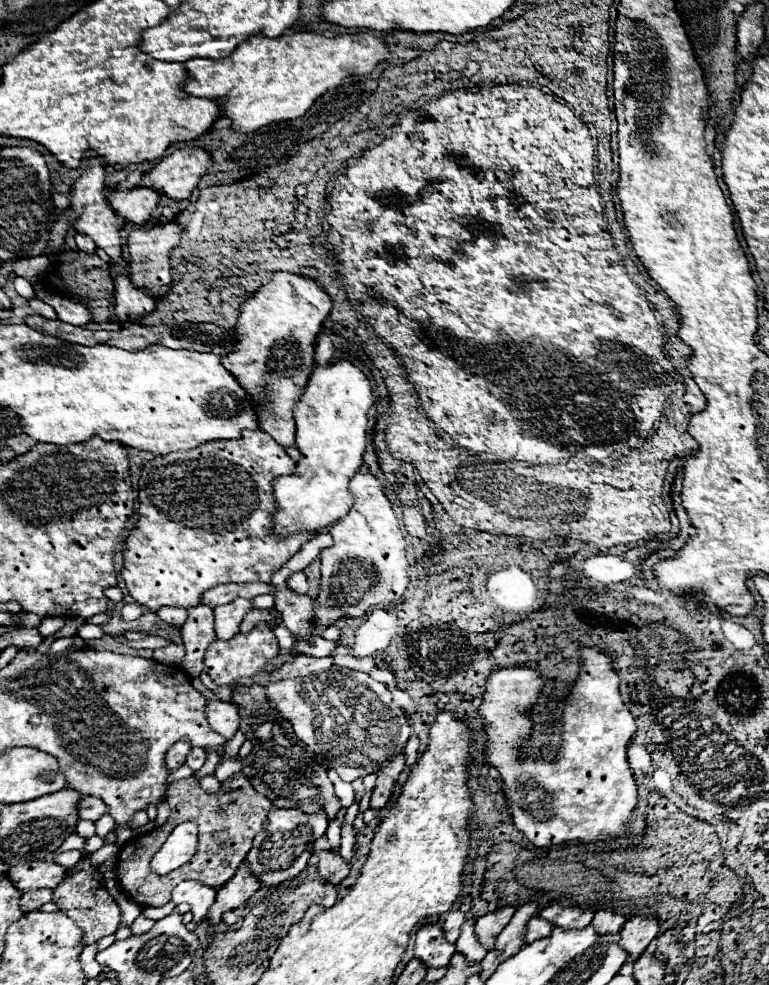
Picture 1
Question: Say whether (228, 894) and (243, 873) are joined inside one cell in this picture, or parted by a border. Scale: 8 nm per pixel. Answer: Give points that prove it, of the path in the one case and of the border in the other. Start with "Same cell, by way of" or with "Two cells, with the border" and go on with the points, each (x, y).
Same cell, by way of (239, 880)

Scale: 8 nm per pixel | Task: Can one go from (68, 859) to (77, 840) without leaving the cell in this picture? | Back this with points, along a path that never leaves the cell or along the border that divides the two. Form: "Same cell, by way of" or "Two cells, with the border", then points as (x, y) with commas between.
Two cells, with the border (57, 853), (61, 854), (62, 852), (72, 850), (77, 850), (81, 851), (81, 853), (84, 853)

